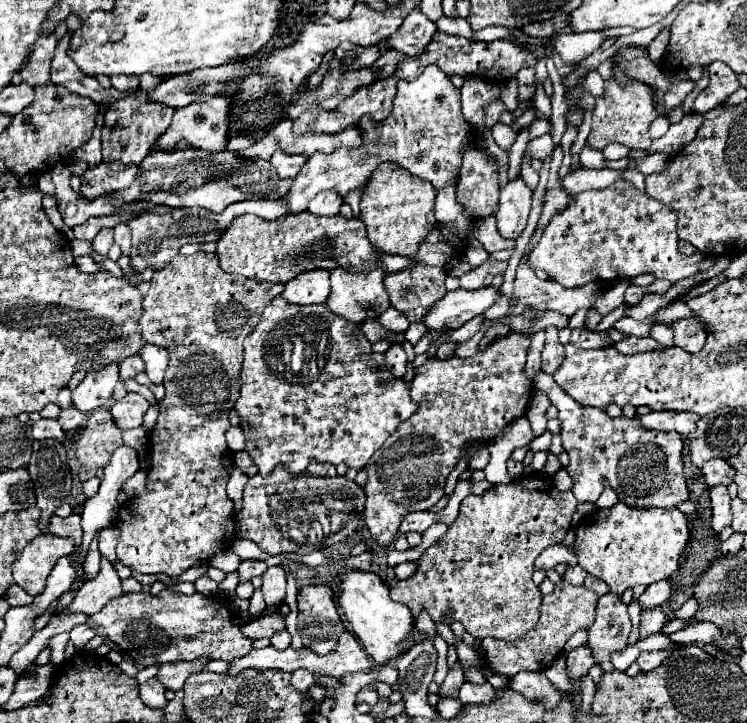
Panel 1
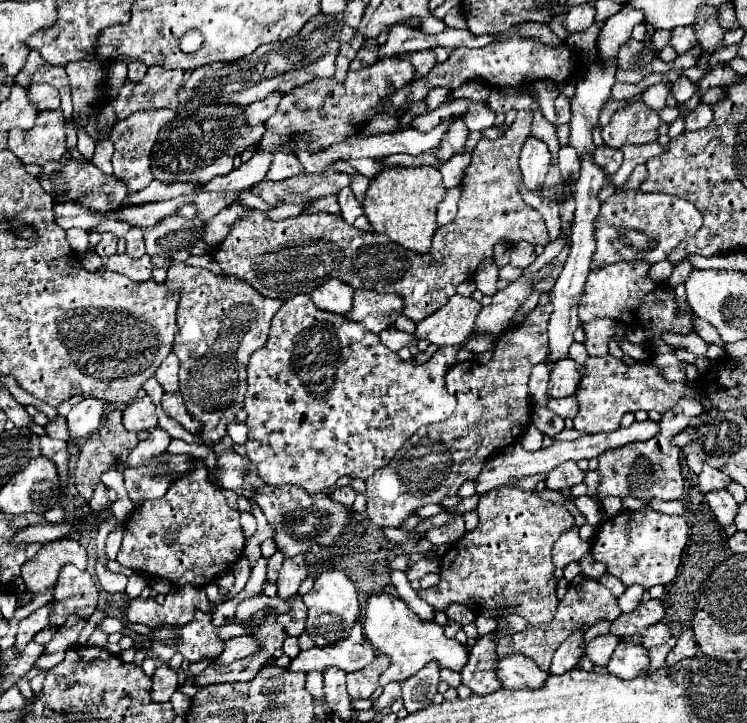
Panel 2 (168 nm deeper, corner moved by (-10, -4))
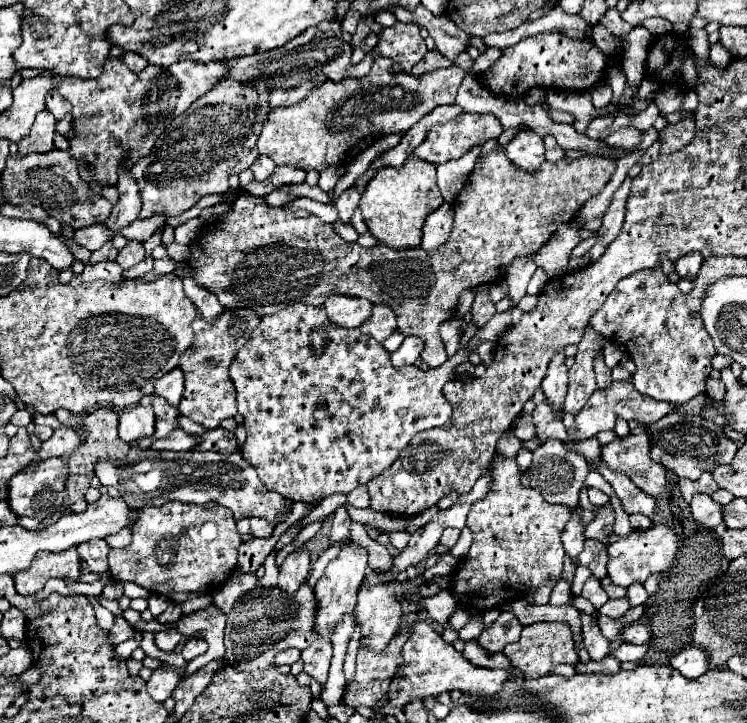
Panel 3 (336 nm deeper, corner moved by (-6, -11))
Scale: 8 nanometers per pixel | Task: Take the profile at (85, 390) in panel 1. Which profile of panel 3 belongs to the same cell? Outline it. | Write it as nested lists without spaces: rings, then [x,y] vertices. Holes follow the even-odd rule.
[[[61,426],[53,432],[53,436],[49,440],[45,440],[41,444],[33,462],[43,462],[43,460],[53,458],[53,456],[69,456],[79,446],[79,440],[81,440],[79,432]]]

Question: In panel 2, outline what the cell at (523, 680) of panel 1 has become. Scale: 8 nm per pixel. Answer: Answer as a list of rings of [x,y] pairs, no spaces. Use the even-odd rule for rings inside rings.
[[[507,655],[499,659],[497,665],[497,675],[503,681],[505,689],[539,689],[547,681],[549,673],[539,669],[533,659],[525,655]]]

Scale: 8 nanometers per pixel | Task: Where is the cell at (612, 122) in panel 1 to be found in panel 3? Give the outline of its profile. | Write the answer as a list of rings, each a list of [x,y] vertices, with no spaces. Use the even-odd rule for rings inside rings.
[[[631,126],[621,128],[619,132],[611,134],[611,136],[605,140],[607,146],[611,146],[611,148],[625,148],[625,150],[635,148],[639,142],[641,142],[641,132],[635,130],[635,128],[631,128]]]

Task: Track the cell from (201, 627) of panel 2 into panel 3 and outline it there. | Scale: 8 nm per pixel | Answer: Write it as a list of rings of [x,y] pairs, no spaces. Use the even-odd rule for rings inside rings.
[[[191,638],[191,640],[185,642],[181,654],[183,654],[183,658],[189,662],[189,660],[193,660],[195,656],[203,654],[205,650],[207,650],[207,642],[205,642],[205,640],[201,640],[201,638]]]

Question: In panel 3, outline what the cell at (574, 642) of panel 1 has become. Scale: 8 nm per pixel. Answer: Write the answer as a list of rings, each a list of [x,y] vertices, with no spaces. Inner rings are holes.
[[[629,624],[621,632],[621,640],[629,644],[647,644],[649,630],[643,624]]]

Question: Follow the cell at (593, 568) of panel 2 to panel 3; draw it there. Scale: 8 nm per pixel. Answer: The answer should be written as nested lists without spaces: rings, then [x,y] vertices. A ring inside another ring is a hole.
[[[585,540],[585,548],[579,554],[577,562],[581,566],[587,566],[595,578],[605,578],[607,576],[607,546],[599,540]]]

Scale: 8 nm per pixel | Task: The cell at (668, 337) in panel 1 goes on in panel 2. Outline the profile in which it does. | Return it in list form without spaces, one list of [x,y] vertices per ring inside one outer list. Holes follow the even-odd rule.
[[[699,317],[693,319],[693,331],[703,337],[707,343],[717,343],[717,345],[723,345],[719,333],[715,333],[715,327],[713,325],[707,325],[707,321],[699,321]]]

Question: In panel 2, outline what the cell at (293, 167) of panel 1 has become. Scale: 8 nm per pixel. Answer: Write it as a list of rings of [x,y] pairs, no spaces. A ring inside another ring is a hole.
[[[275,153],[275,159],[271,163],[271,169],[267,173],[267,179],[271,181],[281,181],[281,179],[289,179],[295,175],[305,175],[303,165],[299,163],[299,159],[291,153]]]

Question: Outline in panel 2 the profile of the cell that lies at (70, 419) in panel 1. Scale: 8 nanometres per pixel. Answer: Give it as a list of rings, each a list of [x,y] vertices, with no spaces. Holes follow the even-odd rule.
[[[57,417],[55,421],[49,421],[49,423],[45,425],[45,429],[47,429],[47,433],[49,433],[51,437],[69,441],[69,437],[67,437],[67,419],[63,419],[63,417]]]

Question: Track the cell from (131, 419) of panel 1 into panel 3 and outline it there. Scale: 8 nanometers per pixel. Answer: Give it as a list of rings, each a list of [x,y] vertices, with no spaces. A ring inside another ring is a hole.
[[[133,406],[121,412],[119,418],[119,438],[127,444],[133,444],[145,436],[155,434],[155,416],[153,406]]]

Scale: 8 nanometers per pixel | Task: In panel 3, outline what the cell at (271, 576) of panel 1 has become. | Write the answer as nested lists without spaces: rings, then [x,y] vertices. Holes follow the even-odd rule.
[[[297,550],[289,554],[279,566],[279,588],[293,594],[303,582],[307,582],[311,568],[311,558],[307,550]]]

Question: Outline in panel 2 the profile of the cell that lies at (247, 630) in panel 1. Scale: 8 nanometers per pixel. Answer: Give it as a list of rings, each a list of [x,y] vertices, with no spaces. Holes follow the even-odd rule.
[[[241,635],[241,637],[233,637],[231,641],[225,643],[225,649],[221,653],[221,657],[217,659],[221,665],[229,665],[237,659],[245,659],[249,655],[253,655],[259,649],[259,641],[255,635]]]

